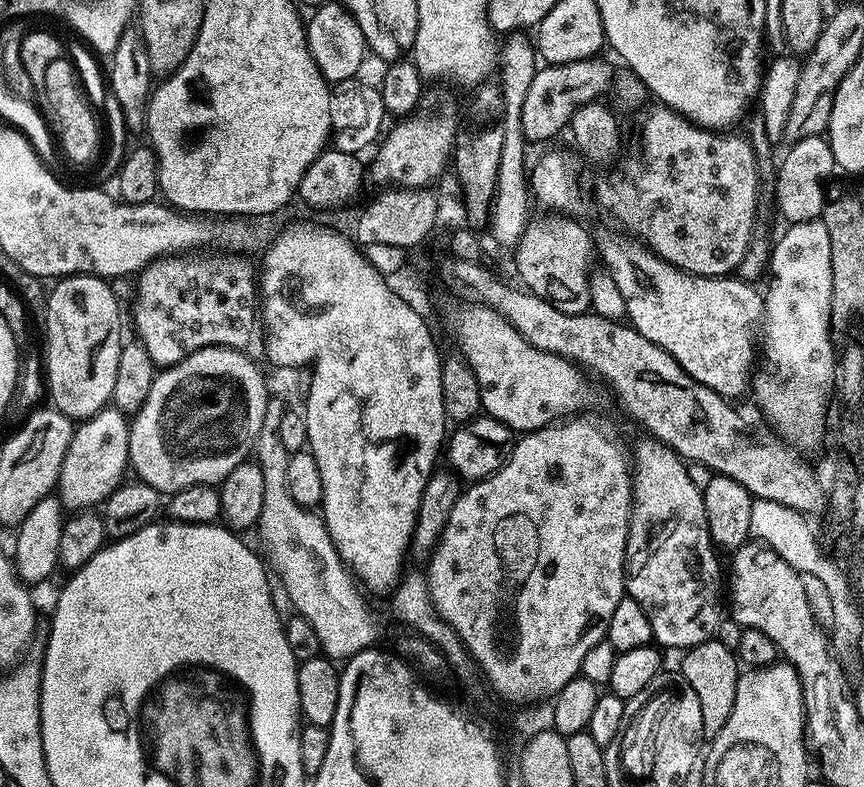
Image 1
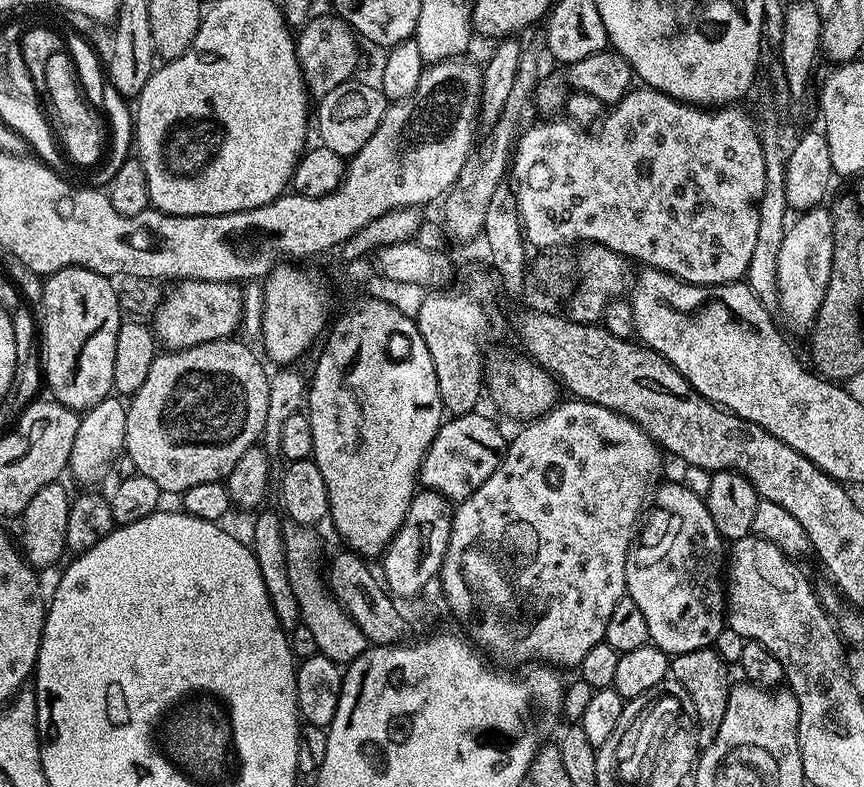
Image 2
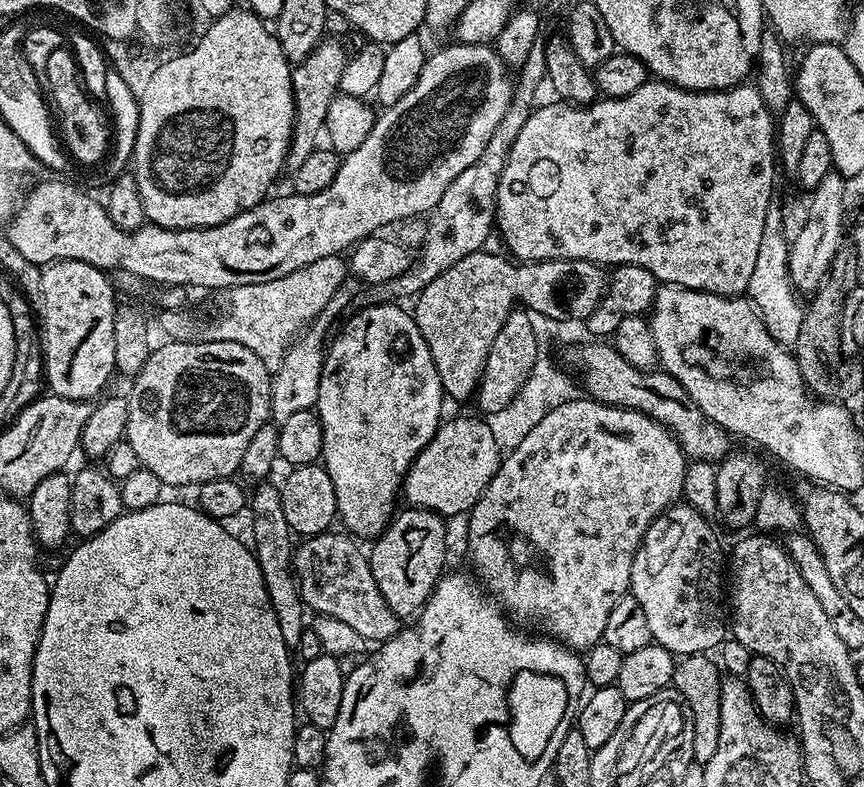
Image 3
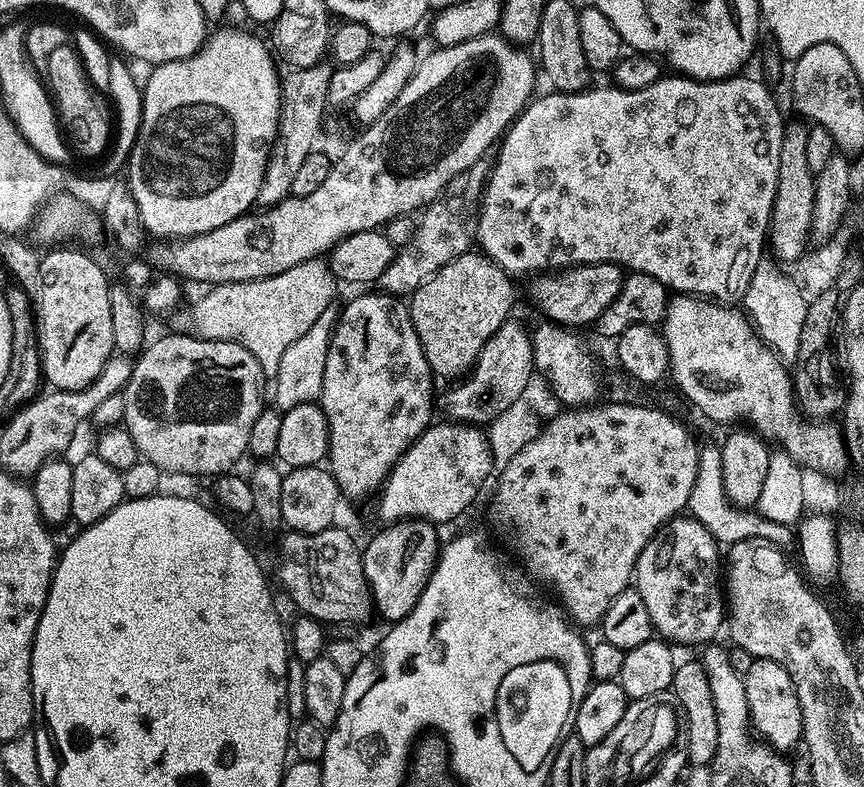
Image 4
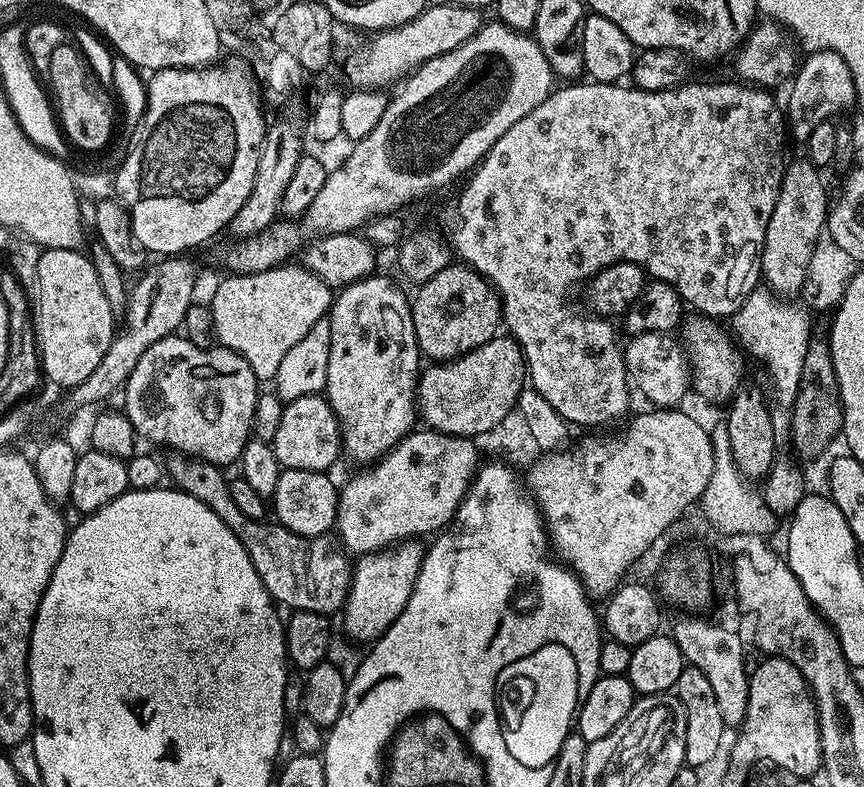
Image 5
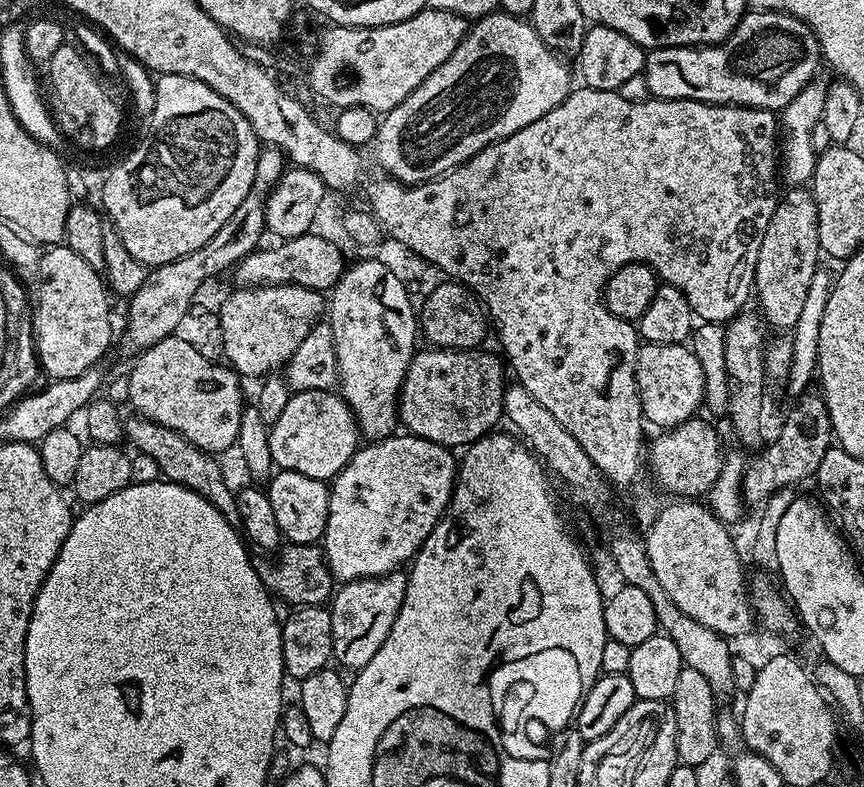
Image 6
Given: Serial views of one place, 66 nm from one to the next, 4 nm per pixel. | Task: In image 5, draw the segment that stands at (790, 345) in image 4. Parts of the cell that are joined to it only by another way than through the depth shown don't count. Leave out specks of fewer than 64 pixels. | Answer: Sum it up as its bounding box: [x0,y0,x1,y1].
[730,286,814,446]

